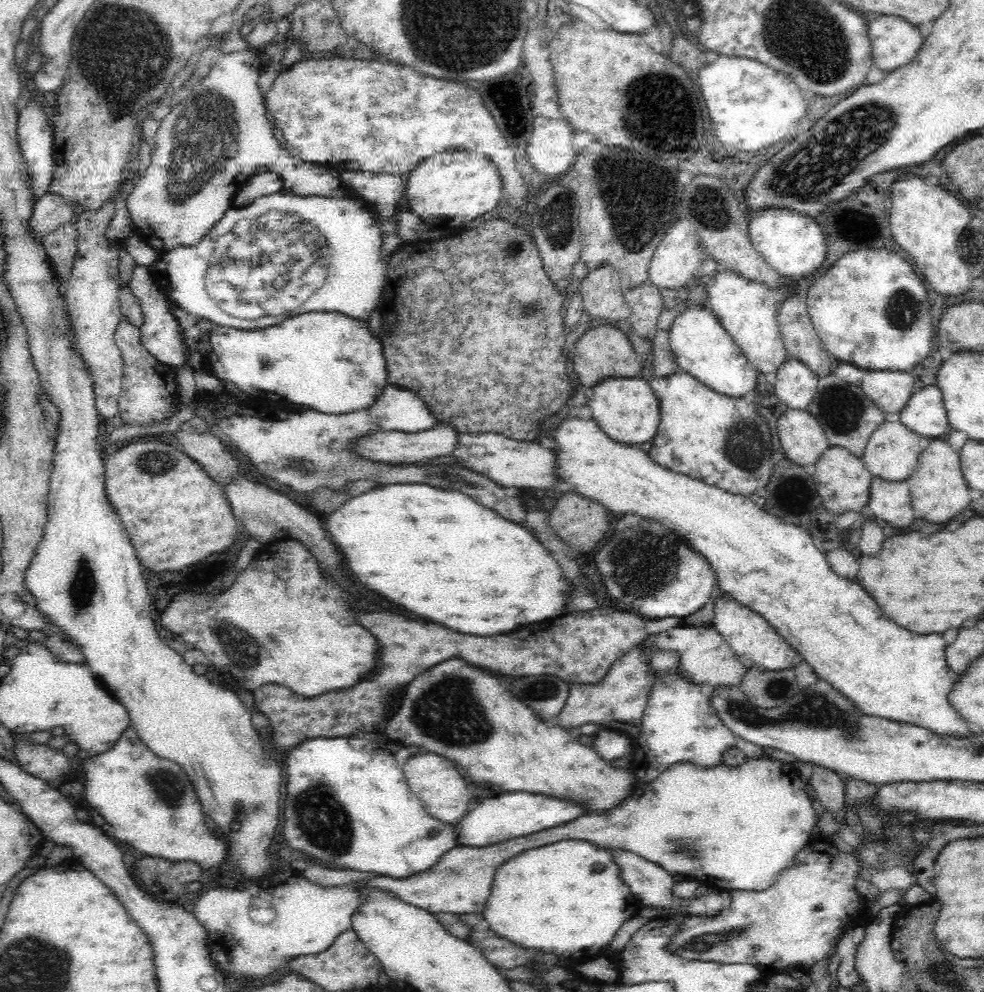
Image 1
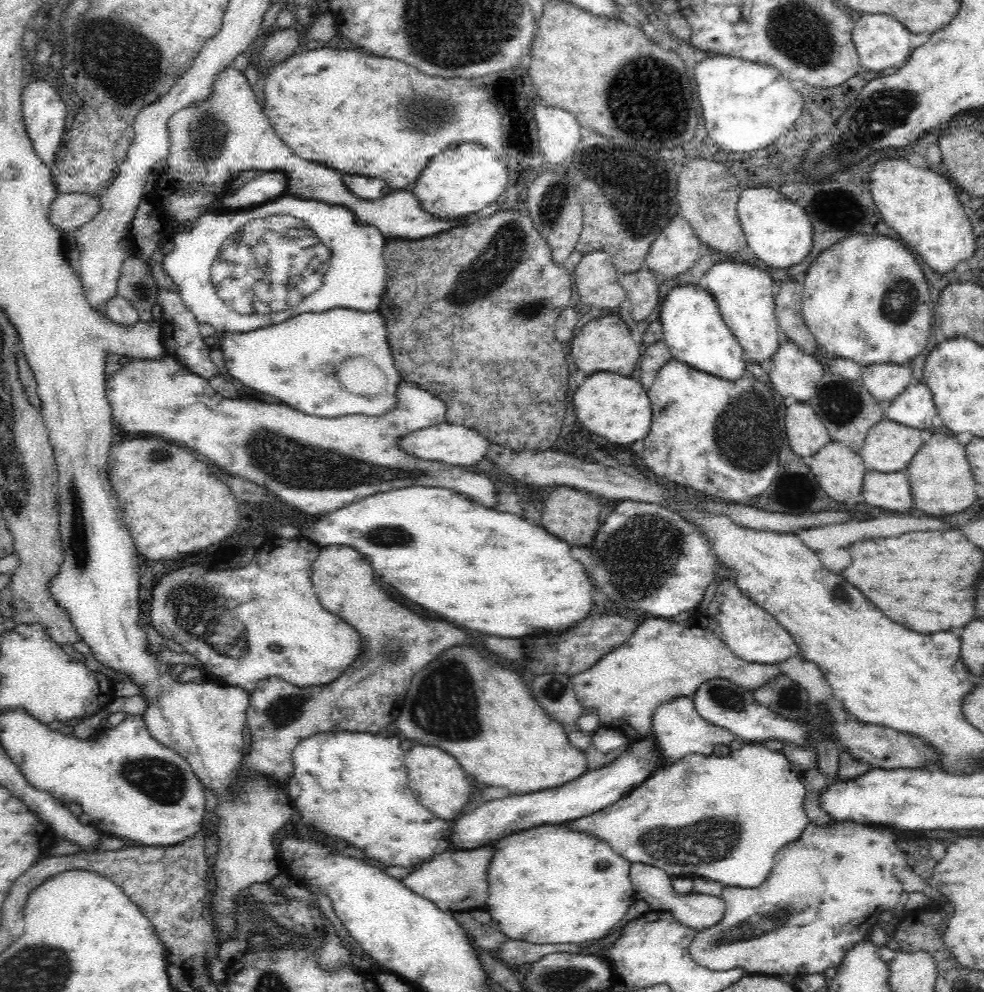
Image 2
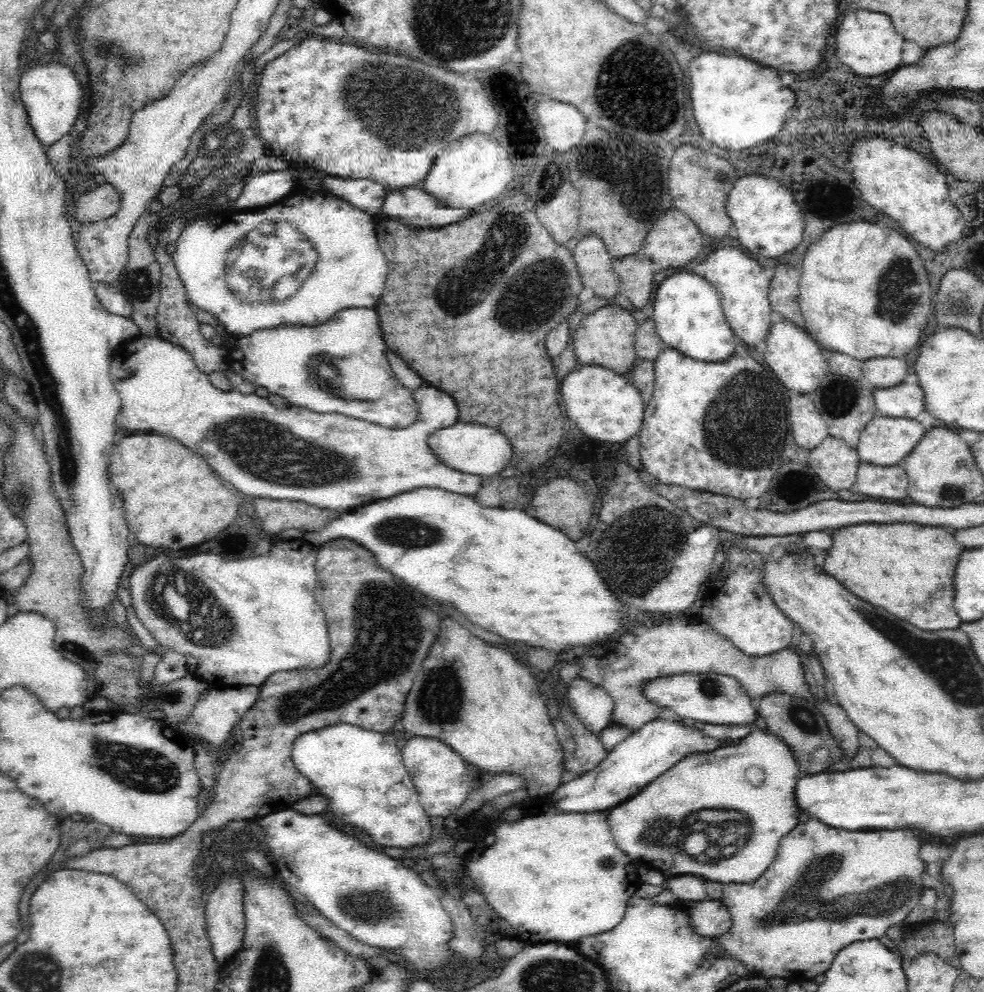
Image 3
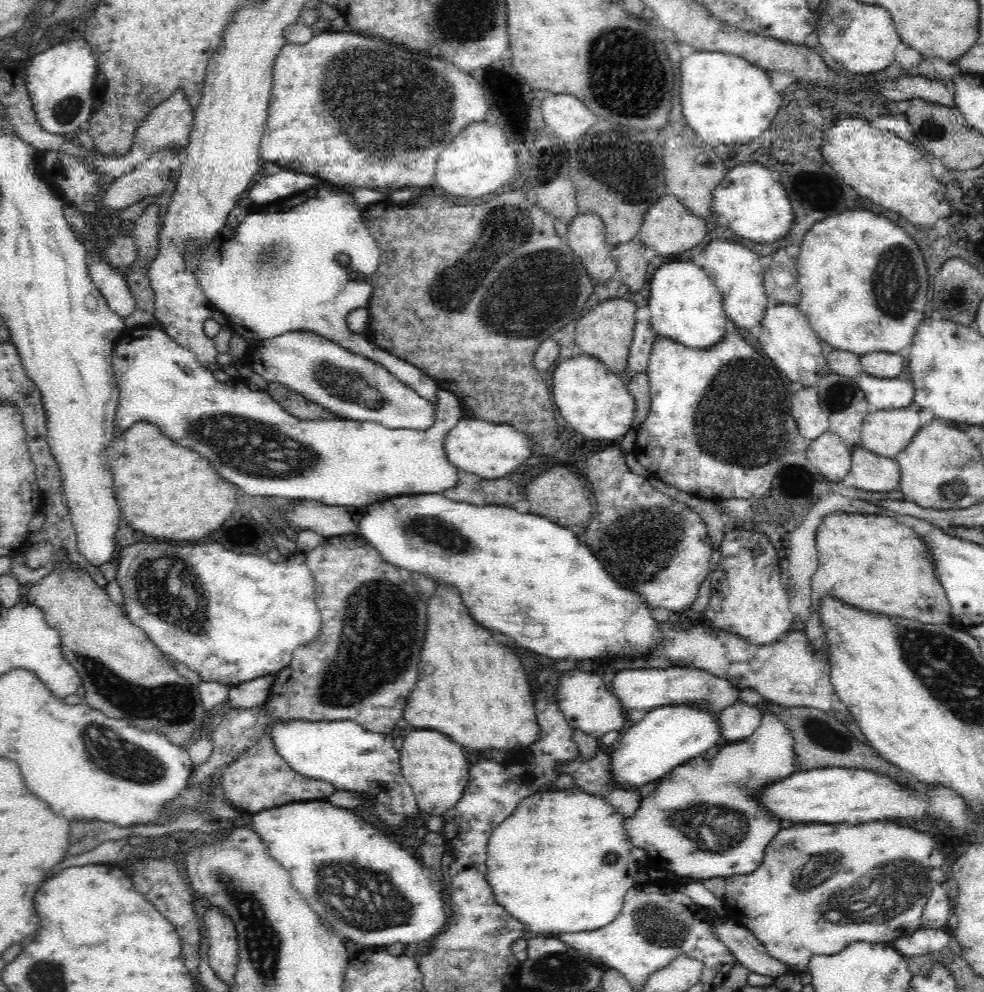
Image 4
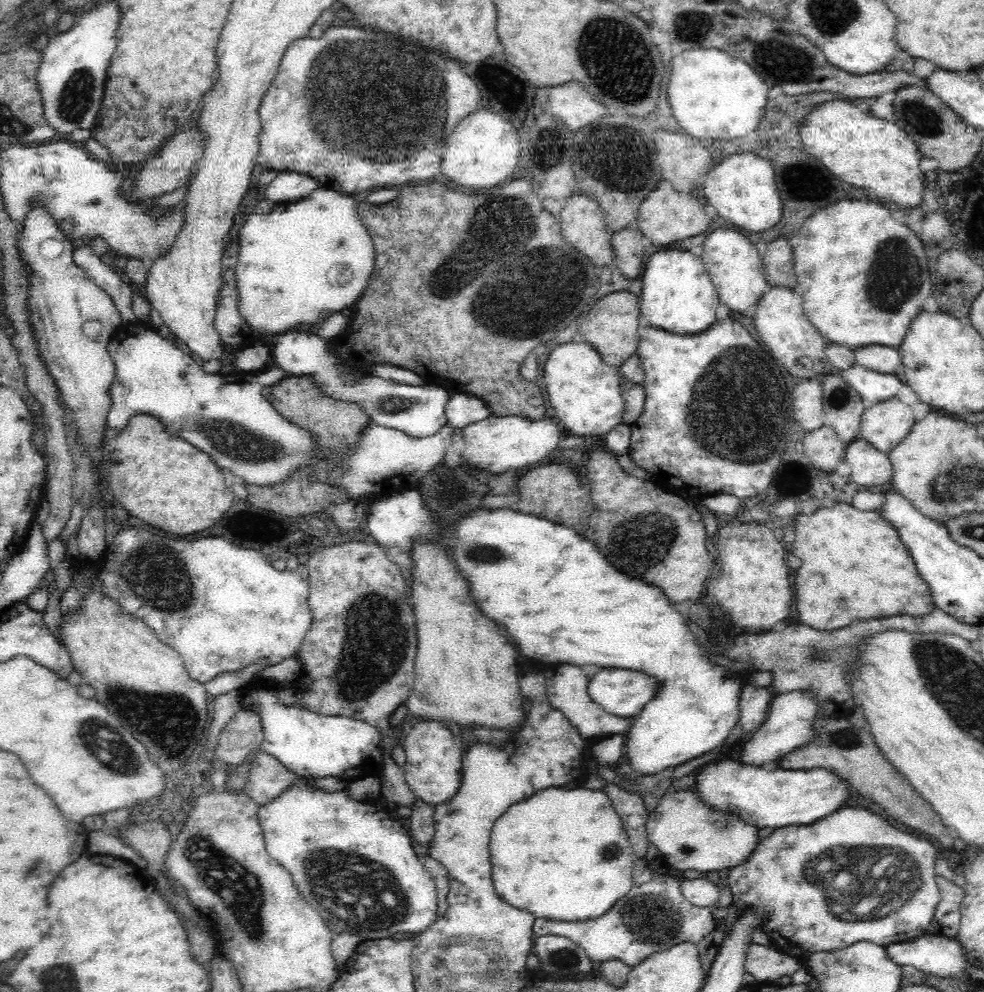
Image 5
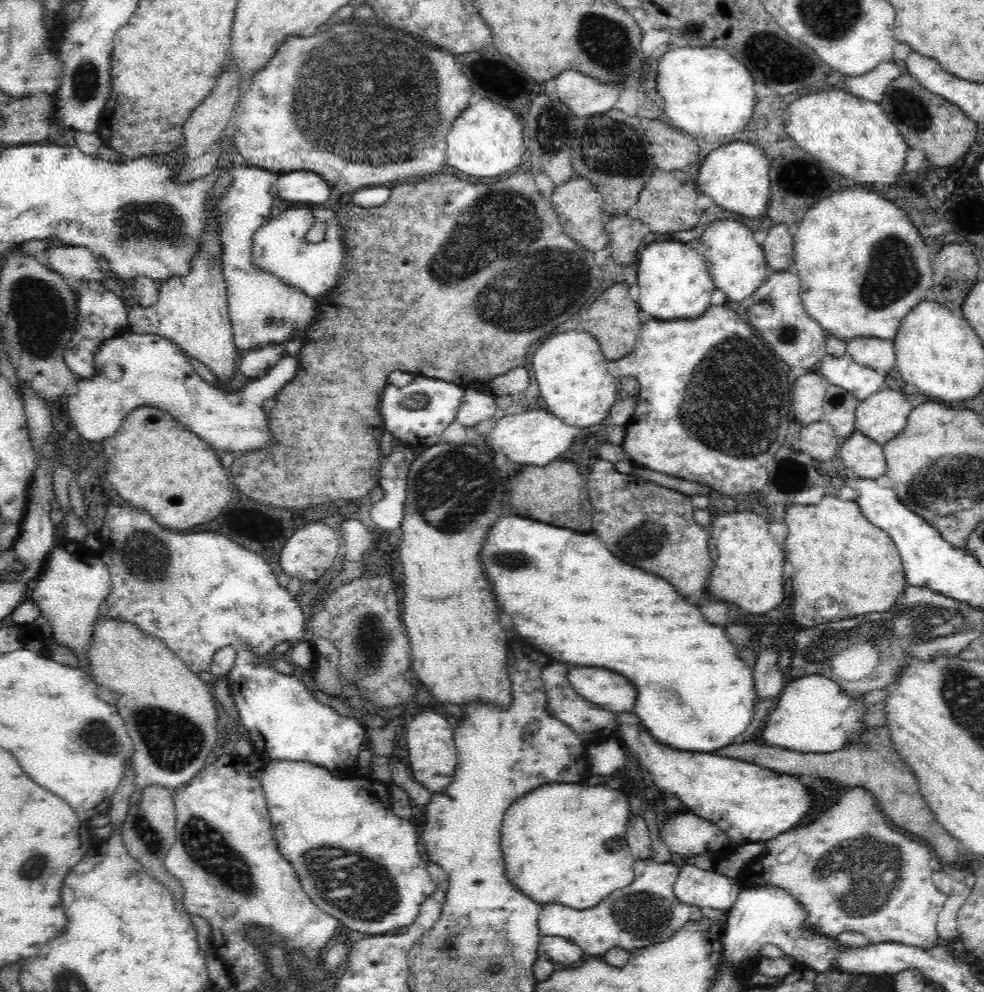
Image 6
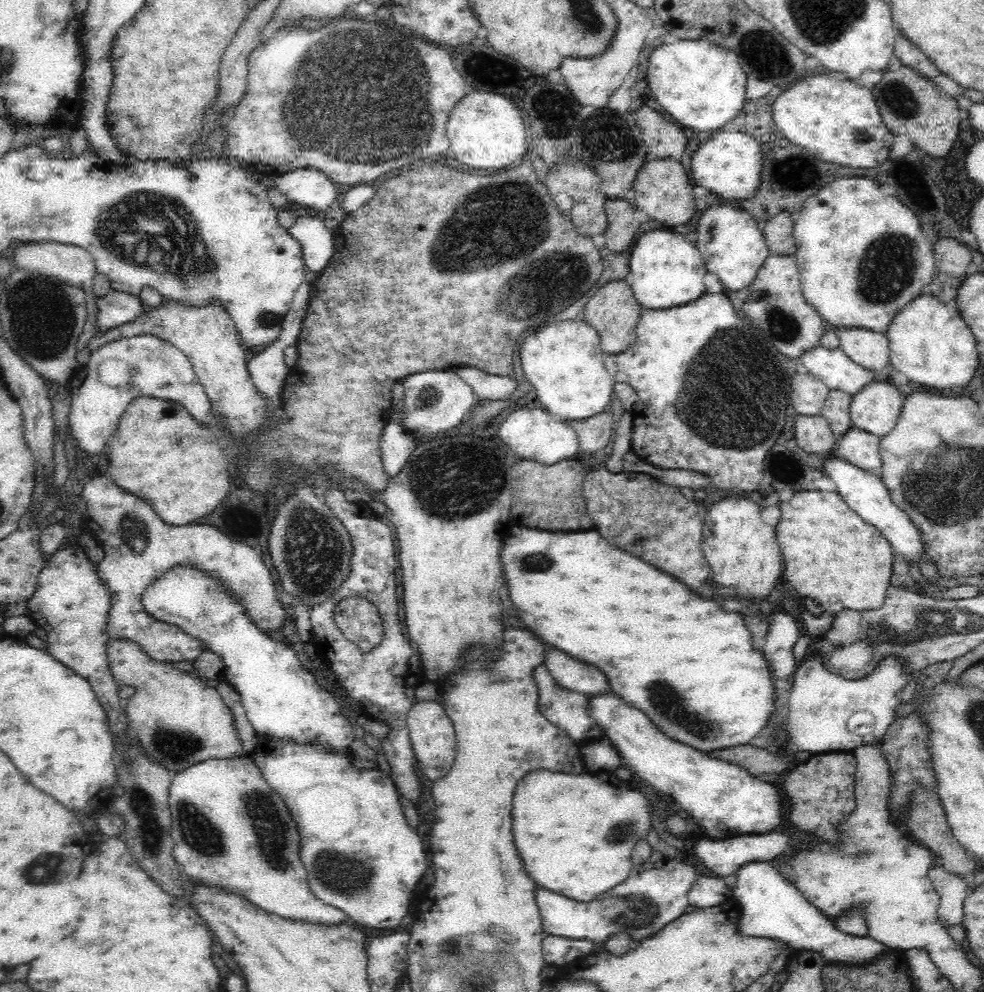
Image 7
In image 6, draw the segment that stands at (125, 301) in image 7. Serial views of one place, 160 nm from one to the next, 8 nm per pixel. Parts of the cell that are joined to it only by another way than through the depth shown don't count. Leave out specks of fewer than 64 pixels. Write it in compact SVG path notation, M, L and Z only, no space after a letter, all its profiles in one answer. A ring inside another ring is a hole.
M98 281L68 282L78 288L77 326L72 340L65 346L64 360L73 374L78 374L83 379L90 379L95 374L92 360L95 359L95 352L98 350L100 343L118 336L120 330L130 326L130 312L132 309L128 308L126 302L120 296L106 290Z

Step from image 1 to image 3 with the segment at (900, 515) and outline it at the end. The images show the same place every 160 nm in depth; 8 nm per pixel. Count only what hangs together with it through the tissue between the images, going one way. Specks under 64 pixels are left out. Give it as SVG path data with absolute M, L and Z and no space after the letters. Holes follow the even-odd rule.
M859 460L855 483L862 494L874 498L898 500L907 496L908 477L902 464L877 467Z

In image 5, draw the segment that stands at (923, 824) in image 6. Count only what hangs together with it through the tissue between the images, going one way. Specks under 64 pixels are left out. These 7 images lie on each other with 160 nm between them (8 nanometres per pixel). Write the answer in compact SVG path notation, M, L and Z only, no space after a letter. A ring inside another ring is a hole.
M828 716L817 718L813 722L813 734L814 738L808 745L802 745L779 760L780 769L826 769L852 785L852 789L858 794L881 806L888 816L928 836L934 836L934 840L938 840L944 848L954 846L958 838L956 831L944 825L940 815L920 797L920 793L915 792L910 781L882 755L867 728L858 727L848 719L832 719Z

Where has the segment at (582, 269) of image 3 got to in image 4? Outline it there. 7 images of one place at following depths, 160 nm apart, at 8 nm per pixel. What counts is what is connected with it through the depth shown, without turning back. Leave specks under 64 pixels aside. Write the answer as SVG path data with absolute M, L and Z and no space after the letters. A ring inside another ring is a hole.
M578 212L576 216L572 216L564 239L576 256L581 259L590 279L595 283L604 284L617 272L617 265L612 259L611 247L605 241L605 224L595 212Z

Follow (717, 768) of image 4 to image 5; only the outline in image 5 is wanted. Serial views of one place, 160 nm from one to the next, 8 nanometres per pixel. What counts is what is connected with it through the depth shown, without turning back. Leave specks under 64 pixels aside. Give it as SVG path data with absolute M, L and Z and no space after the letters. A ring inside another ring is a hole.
M792 691L773 697L769 704L770 712L765 716L766 722L759 726L760 730L754 731L752 740L748 742L750 746L742 748L740 763L749 767L762 766L774 762L774 758L783 758L784 754L789 754L802 745L808 745L814 738L813 722L817 718L830 716L817 702L816 695L812 691ZM668 790L660 806L650 814L645 824L648 840L658 848L672 870L722 870L738 867L750 858L758 842L755 825L748 824L736 814L723 813L706 805L694 792Z

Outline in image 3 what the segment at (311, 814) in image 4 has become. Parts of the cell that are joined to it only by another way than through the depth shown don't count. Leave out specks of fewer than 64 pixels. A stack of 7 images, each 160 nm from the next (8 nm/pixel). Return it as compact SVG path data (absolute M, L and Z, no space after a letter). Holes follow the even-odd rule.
M284 810L284 812L271 813L266 816L263 816L259 819L260 830L264 835L264 839L269 848L270 852L273 854L273 864L275 865L276 875L282 878L284 884L293 894L302 894L308 902L312 903L312 906L321 912L324 918L330 919L336 926L345 930L352 938L360 940L368 946L374 946L374 948L394 948L398 950L400 946L400 956L408 960L408 967L414 966L417 972L436 972L440 970L440 966L448 966L452 964L452 951L447 947L447 942L452 938L452 921L448 912L443 907L441 903L439 893L437 892L436 887L431 887L425 883L421 876L417 874L410 866L399 863L399 859L395 859L391 856L388 856L384 852L374 850L366 840L360 840L359 836L356 833L348 833L340 827L336 827L334 824L330 824L328 820L322 818L323 814L314 814L314 815L304 815L294 810Z

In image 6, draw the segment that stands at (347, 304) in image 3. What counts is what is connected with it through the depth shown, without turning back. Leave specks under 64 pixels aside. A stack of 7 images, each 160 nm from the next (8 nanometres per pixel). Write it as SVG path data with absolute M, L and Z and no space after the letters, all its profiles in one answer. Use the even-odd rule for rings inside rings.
M296 204L296 208L284 208L280 215L272 215L253 236L252 265L258 270L275 275L286 287L295 287L311 299L323 298L339 286L343 270L349 262L346 248L346 227L338 222L336 212L340 204L332 208L312 208L312 204ZM314 225L324 225L324 236L316 243L306 240L307 232ZM468 388L464 392L455 420L458 420L462 426L476 426L484 418L494 416L496 408L494 399Z

